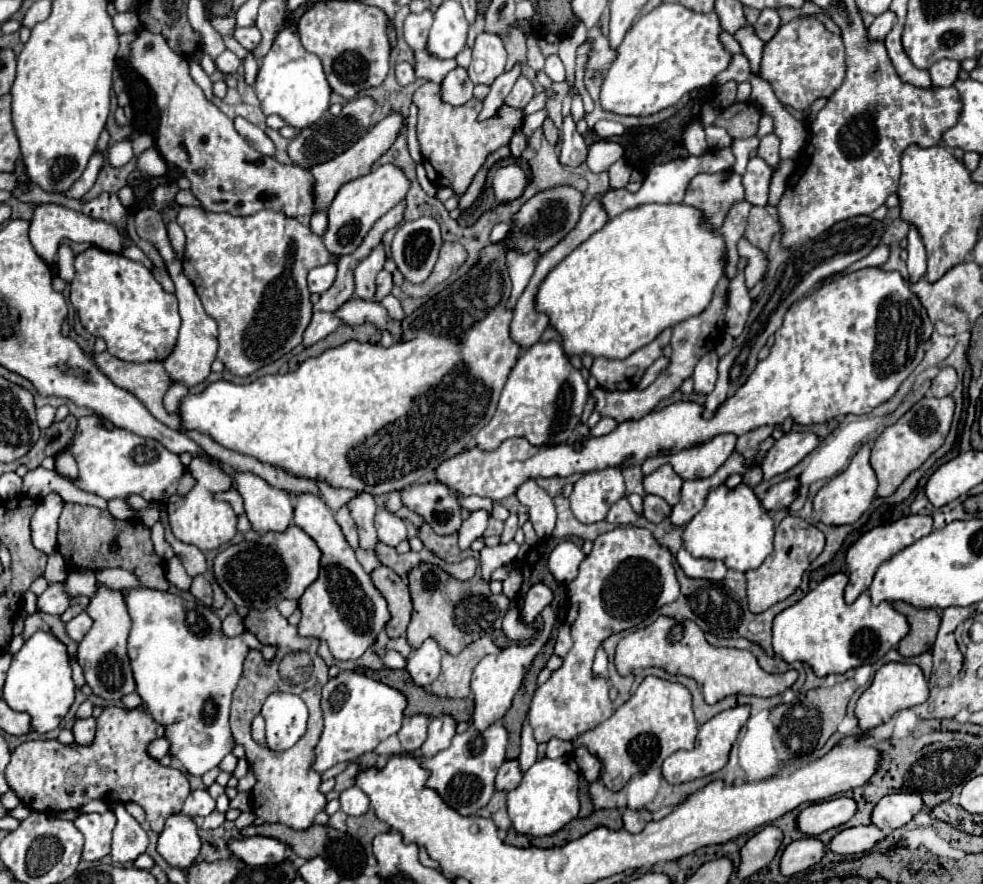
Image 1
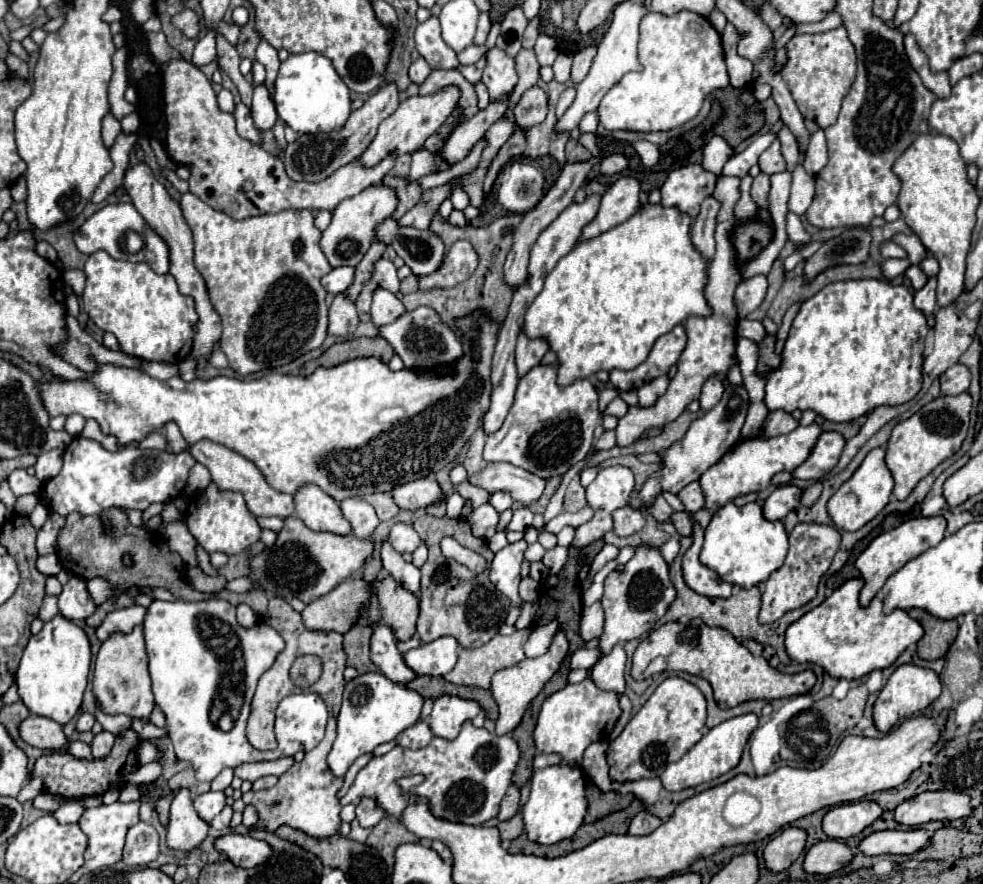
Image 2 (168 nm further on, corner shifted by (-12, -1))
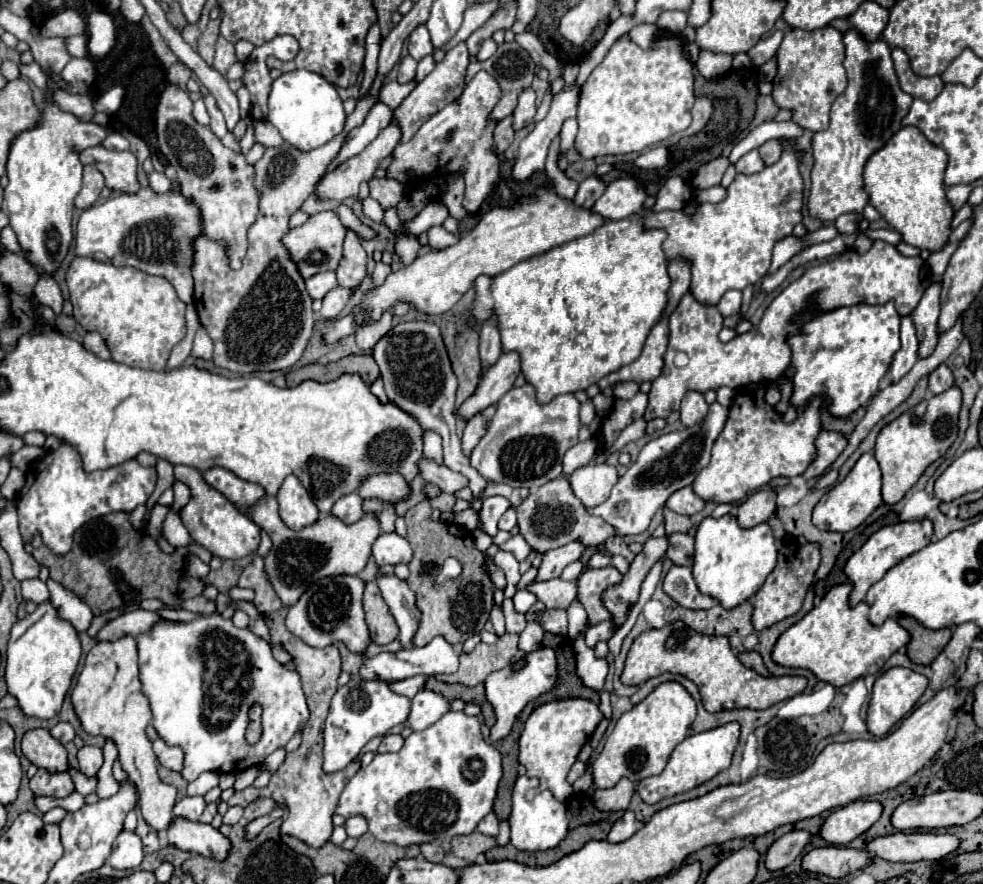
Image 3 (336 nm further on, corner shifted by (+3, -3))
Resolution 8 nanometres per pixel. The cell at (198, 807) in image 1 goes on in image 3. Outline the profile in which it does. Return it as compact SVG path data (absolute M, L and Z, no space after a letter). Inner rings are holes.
M186 796L186 798L182 798L182 800L174 806L174 816L196 822L196 820L202 816L204 808L206 808L204 796L194 796L194 798Z

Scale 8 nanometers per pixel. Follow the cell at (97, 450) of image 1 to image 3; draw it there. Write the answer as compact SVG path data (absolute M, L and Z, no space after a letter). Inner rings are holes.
M62 444L58 450L48 452L38 460L26 474L26 484L16 496L20 534L24 542L30 542L32 534L40 532L44 544L54 554L66 554L72 546L74 530L84 522L110 512L132 512L136 506L144 504L156 486L156 476L156 468L146 468L136 460L128 460L108 470L86 472L76 448Z

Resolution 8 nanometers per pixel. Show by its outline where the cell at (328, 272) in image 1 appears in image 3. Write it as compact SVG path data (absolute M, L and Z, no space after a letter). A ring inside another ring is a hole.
M320 272L312 278L306 280L306 290L312 298L322 300L330 290L334 290L338 286L336 282L336 272Z

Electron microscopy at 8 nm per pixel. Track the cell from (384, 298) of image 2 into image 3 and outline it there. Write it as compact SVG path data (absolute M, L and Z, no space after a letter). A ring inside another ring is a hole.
M384 312L376 322L368 322L368 326L360 326L356 332L356 344L360 346L362 352L370 354L374 344L392 328L392 314Z

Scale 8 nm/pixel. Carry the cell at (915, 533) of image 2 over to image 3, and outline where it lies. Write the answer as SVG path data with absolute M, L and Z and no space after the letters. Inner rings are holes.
M928 518L882 526L878 532L874 532L868 538L868 542L848 558L848 562L844 566L844 574L854 584L854 588L850 592L850 606L856 606L858 602L862 602L866 592L868 592L868 588L874 582L878 582L892 566L902 562L906 556L910 556L910 554L918 552L920 548L924 548L930 542L930 538L932 538L932 522Z

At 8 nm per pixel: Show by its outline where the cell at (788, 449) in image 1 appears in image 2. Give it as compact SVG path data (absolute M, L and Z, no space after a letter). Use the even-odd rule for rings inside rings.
M823 432L811 456L799 468L793 470L795 478L823 480L825 474L839 462L843 446L845 446L845 438L839 432Z

